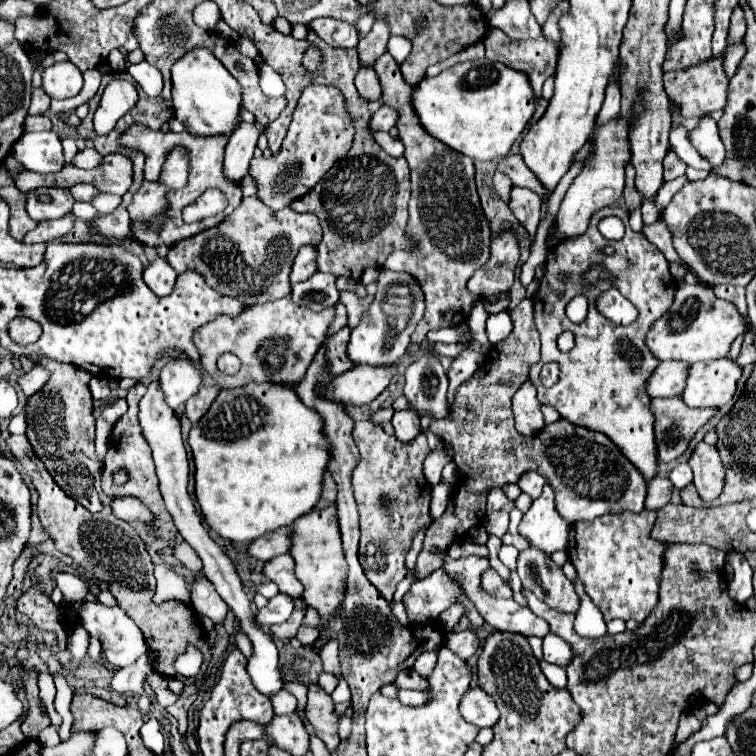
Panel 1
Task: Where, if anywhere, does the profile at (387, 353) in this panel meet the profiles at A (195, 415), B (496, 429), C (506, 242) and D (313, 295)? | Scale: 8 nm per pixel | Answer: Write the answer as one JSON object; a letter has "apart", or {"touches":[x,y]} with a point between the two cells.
{"A":"apart","B":"apart","C":"apart","D":"apart"}

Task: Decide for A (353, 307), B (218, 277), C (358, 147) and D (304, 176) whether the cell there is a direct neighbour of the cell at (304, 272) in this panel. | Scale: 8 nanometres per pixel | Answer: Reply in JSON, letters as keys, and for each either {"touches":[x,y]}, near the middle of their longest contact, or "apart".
{"A":"apart","B":{"touches":[295,257]},"C":{"touches":[317,257]},"D":"apart"}

